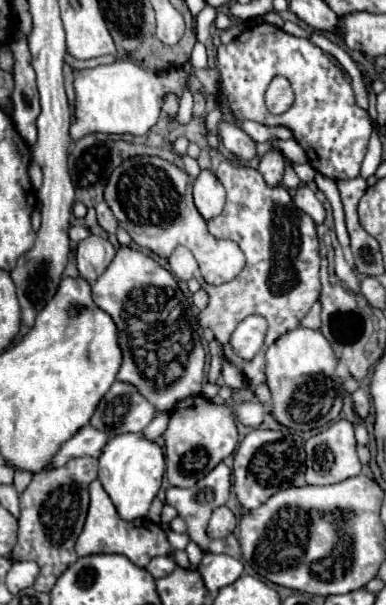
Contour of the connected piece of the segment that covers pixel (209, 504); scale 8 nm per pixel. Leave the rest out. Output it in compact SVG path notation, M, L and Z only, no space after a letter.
M220 463L216 469L212 469L204 479L200 479L194 487L190 489L182 489L182 487L170 487L166 491L166 503L172 505L178 515L186 521L186 533L190 535L190 541L194 541L204 553L224 553L224 555L230 555L230 557L236 557L236 559L242 559L242 551L240 551L240 545L238 545L238 539L234 535L228 535L224 541L222 539L210 539L206 535L206 525L208 525L208 519L212 515L212 511L220 505L224 505L228 501L228 495L230 495L230 469Z

